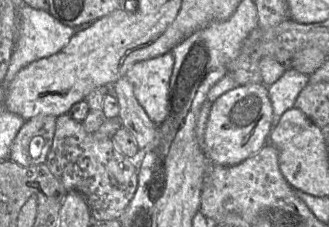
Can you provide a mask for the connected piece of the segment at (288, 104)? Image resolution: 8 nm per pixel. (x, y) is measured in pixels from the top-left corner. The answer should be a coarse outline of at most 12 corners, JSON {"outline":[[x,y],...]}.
{"outline":[[287,67],[267,87],[272,128],[294,107],[309,76]]}

